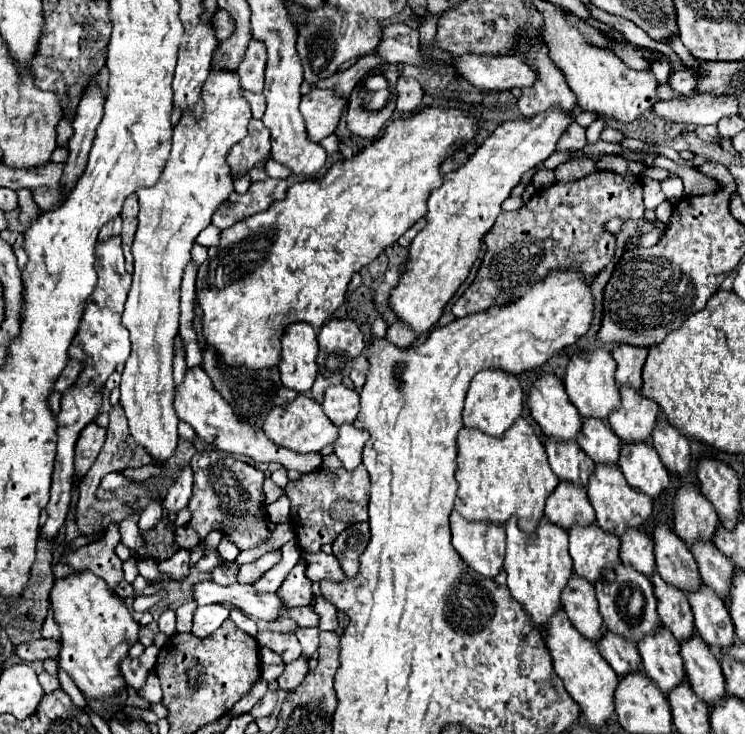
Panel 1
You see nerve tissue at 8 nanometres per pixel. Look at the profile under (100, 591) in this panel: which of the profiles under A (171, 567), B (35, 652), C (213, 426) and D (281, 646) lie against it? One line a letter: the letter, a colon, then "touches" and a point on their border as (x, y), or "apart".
A: apart
B: touches (59, 648)
C: apart
D: apart

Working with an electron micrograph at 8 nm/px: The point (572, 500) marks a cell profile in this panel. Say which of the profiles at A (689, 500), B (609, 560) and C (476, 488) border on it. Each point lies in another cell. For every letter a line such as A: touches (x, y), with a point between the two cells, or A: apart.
A: apart
B: touches (581, 525)
C: touches (549, 495)

